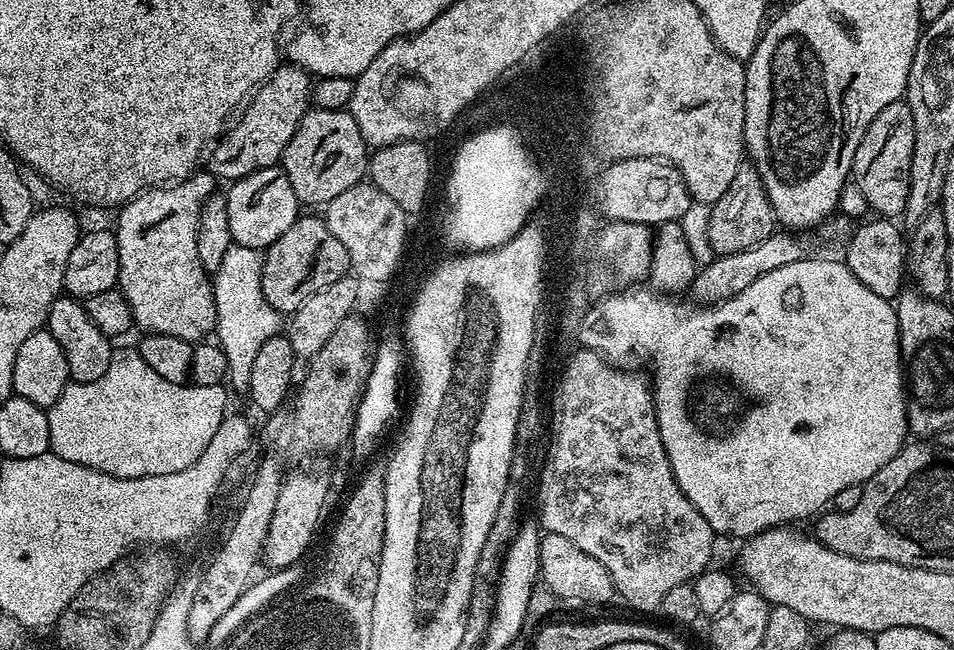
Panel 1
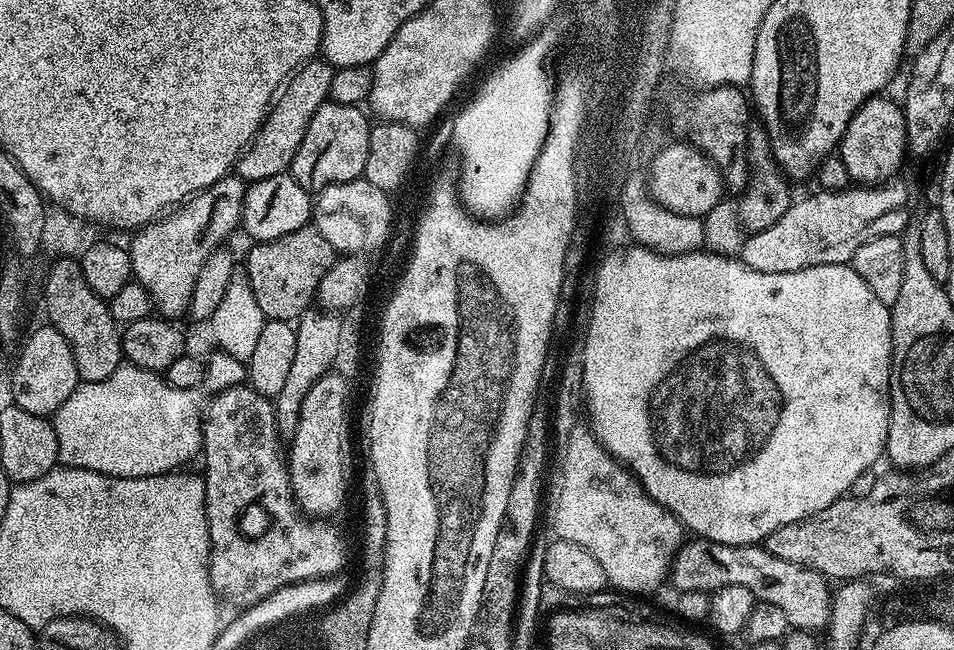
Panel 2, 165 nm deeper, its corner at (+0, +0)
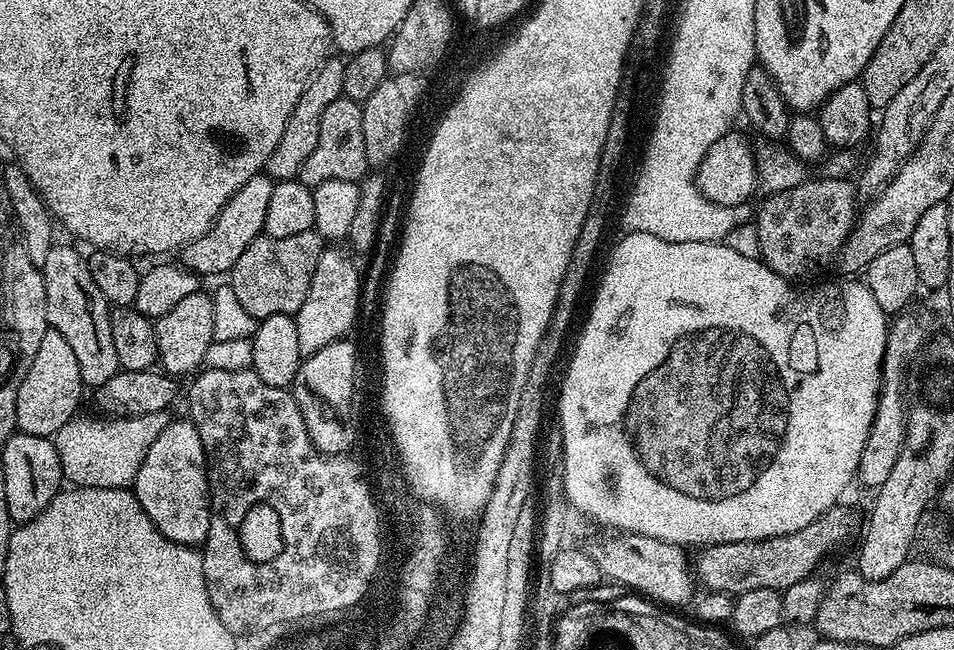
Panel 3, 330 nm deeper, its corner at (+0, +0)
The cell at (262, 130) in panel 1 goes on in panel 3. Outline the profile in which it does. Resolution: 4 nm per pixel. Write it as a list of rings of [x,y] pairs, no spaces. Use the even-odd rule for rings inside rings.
[[[329,58],[312,76],[311,82],[302,90],[302,98],[298,98],[298,106],[294,106],[294,114],[290,114],[290,122],[286,122],[286,130],[282,130],[282,139],[278,146],[274,146],[274,154],[264,163],[264,172],[271,176],[273,181],[294,180],[299,177],[302,166],[310,154],[314,154],[314,146],[318,146],[318,130],[322,122],[322,114],[326,106],[344,95],[342,90],[342,74],[345,61]]]

